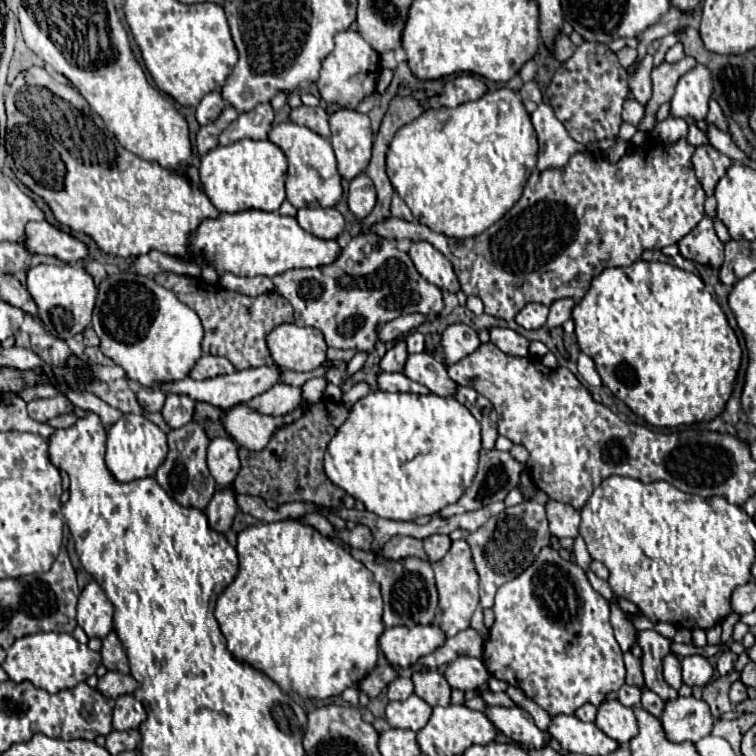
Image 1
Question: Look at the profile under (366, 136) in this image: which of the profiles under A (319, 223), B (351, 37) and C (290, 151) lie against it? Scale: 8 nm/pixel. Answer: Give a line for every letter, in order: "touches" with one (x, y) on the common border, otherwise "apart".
A: apart
B: touches (347, 109)
C: touches (335, 158)

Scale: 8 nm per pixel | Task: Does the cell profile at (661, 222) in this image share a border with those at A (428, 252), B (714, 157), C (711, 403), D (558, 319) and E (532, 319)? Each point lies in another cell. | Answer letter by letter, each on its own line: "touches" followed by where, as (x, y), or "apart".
A: touches (445, 257)
B: touches (694, 173)
C: touches (601, 272)
D: touches (563, 297)
E: touches (530, 303)

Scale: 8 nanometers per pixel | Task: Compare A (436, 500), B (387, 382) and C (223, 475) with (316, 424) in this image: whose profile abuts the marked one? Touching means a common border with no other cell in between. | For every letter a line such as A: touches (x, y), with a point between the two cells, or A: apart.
A: touches (323, 461)
B: apart
C: touches (240, 466)

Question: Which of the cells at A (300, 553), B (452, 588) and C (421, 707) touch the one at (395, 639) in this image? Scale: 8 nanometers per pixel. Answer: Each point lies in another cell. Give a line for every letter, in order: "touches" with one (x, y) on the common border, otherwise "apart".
A: touches (379, 638)
B: touches (441, 629)
C: apart

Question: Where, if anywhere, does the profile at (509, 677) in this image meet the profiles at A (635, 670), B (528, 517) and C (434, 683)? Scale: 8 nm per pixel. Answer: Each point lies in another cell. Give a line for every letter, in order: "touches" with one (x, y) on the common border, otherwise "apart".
A: touches (624, 668)
B: touches (517, 575)
C: apart

